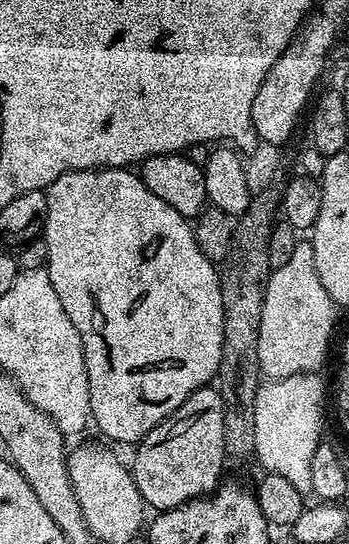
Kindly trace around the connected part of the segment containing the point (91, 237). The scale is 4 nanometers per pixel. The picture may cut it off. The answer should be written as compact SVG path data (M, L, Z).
M103 168L100 170L69 170L54 183L46 187L48 200L48 220L44 231L44 241L48 248L48 260L45 270L50 273L52 288L56 288L56 296L60 296L60 304L64 304L64 312L68 312L68 320L76 324L76 332L80 332L80 340L84 348L84 364L88 368L88 388L90 389L90 417L93 425L111 443L131 442L137 444L142 437L156 424L163 422L169 414L192 392L201 390L203 386L213 383L219 373L224 344L224 304L221 303L221 284L219 271L215 263L200 252L200 244L196 244L193 225L176 208L164 204L160 196L148 192L141 177L126 168Z

